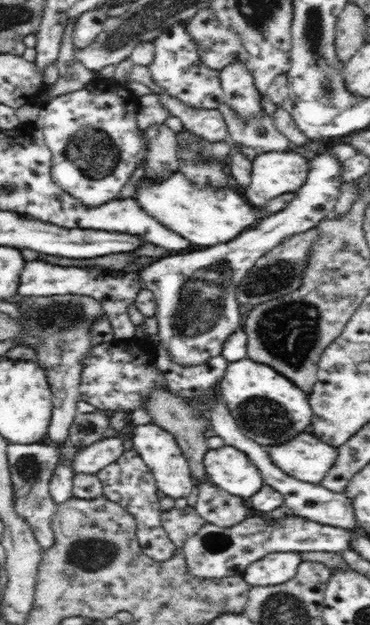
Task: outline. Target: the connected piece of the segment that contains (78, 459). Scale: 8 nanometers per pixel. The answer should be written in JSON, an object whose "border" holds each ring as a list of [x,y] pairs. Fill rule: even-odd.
{"border":[[[120,436],[102,438],[88,447],[82,447],[75,453],[71,469],[74,474],[97,475],[108,464],[118,461],[126,451]]]}

